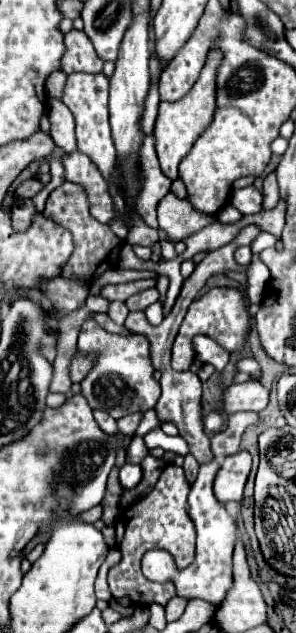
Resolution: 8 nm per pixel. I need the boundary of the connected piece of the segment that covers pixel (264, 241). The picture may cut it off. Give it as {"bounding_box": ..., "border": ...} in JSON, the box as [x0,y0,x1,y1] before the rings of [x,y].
{"bounding_box":[252,233,280,263],"border":[[[260,233],[260,235],[256,237],[256,241],[252,243],[252,251],[254,251],[254,259],[252,259],[252,263],[258,263],[258,253],[260,253],[262,249],[266,249],[266,247],[274,247],[278,241],[280,241],[280,239],[278,239],[276,235],[272,235],[272,233]]]}

